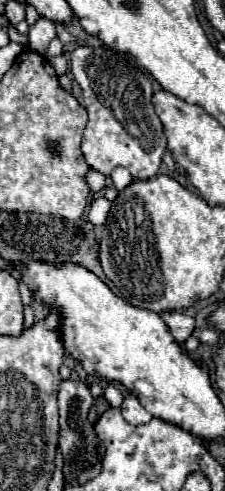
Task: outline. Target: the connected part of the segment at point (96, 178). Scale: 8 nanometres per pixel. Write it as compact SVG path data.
M90 170L86 174L86 182L88 182L88 186L90 186L92 192L100 192L106 186L106 176L100 174L100 172L96 172L96 170Z

